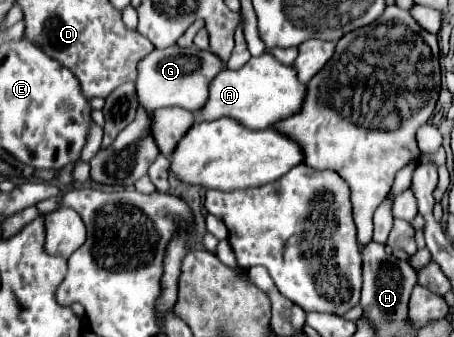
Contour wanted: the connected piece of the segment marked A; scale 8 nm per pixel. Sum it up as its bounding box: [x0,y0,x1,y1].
[194,53,306,129]

